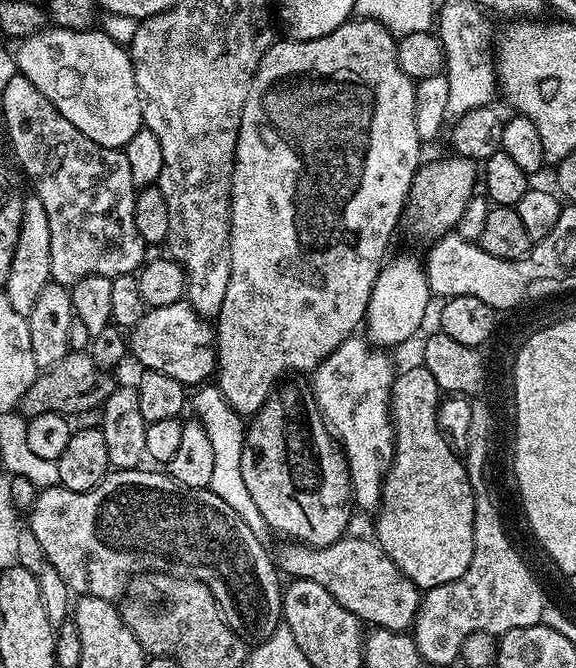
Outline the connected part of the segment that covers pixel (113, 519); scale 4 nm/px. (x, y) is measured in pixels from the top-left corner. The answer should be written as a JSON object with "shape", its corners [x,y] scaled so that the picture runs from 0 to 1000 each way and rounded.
{"shape":[[[248,699],[189,705],[170,728],[148,737],[102,728],[68,732],[52,768],[52,793],[78,825],[82,849],[97,853],[134,894],[161,892],[201,901],[219,885],[219,865],[238,852],[316,862],[323,856],[319,844],[328,844],[347,855],[342,856],[345,867],[375,891],[389,930],[415,952],[431,961],[472,954],[490,934],[493,894],[488,858],[477,837],[464,826],[462,814],[450,810],[427,781],[361,731],[325,731],[283,705],[250,705]]]}

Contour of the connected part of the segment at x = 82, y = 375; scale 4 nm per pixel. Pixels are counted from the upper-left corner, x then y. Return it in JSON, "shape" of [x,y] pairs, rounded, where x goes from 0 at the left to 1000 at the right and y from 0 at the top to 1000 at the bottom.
{"shape":[[[122,524],[115,536],[108,536],[108,542],[75,552],[64,561],[52,584],[45,584],[45,590],[36,596],[33,615],[43,624],[54,626],[66,620],[87,620],[89,617],[123,624],[125,617],[153,617],[158,611],[172,612],[198,579],[198,570],[188,563],[193,561],[182,552],[172,551],[153,533],[151,525]]]}

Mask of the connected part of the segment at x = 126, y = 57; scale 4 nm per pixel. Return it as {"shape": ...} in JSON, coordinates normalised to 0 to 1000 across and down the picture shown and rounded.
{"shape":[[[95,39],[78,40],[56,54],[33,61],[35,73],[26,73],[24,88],[33,112],[43,114],[149,207],[170,213],[186,222],[214,223],[217,216],[240,201],[247,190],[247,157],[243,136],[236,127],[236,112],[229,103],[229,85],[210,67],[201,66],[175,45],[115,45]]]}

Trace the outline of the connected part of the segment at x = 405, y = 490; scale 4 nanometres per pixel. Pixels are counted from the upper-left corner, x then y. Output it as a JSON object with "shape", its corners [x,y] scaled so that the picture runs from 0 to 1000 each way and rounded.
{"shape":[[[734,548],[686,558],[677,606],[684,648],[681,695],[667,713],[660,759],[649,772],[653,813],[681,837],[684,847],[691,847],[691,853],[731,883],[802,865],[823,829],[825,737],[811,713],[807,690],[799,683],[792,684],[790,674],[778,666],[780,654],[764,645],[757,615],[766,597],[767,588],[760,572],[753,572],[753,560],[747,560],[747,554]]]}

